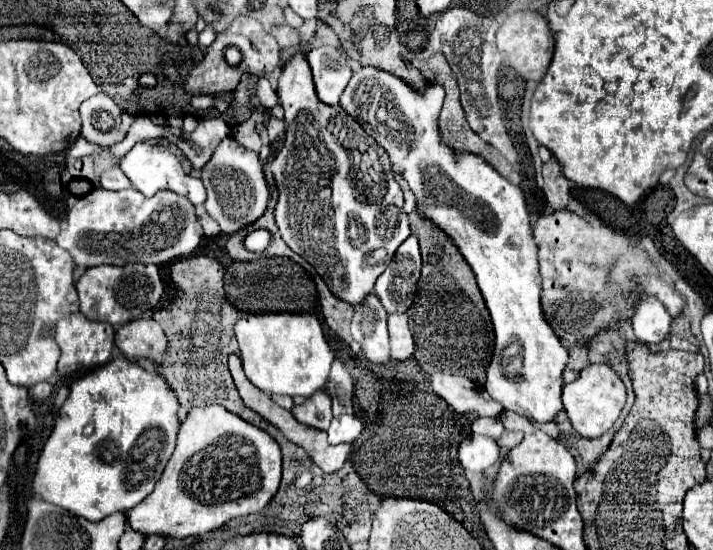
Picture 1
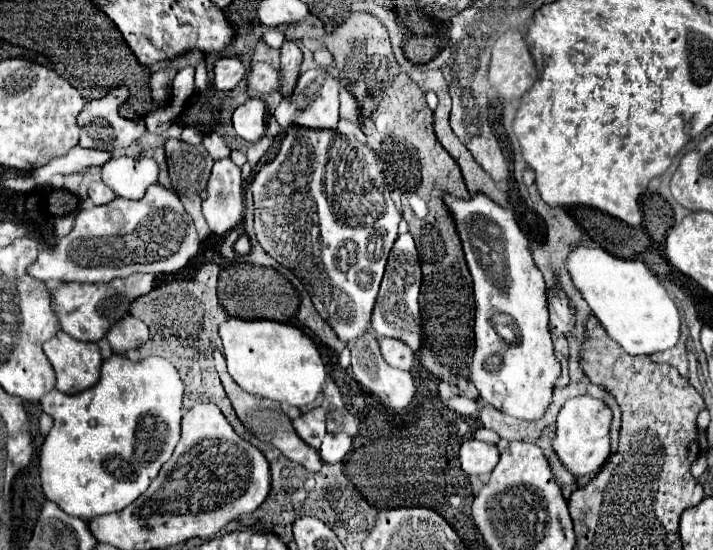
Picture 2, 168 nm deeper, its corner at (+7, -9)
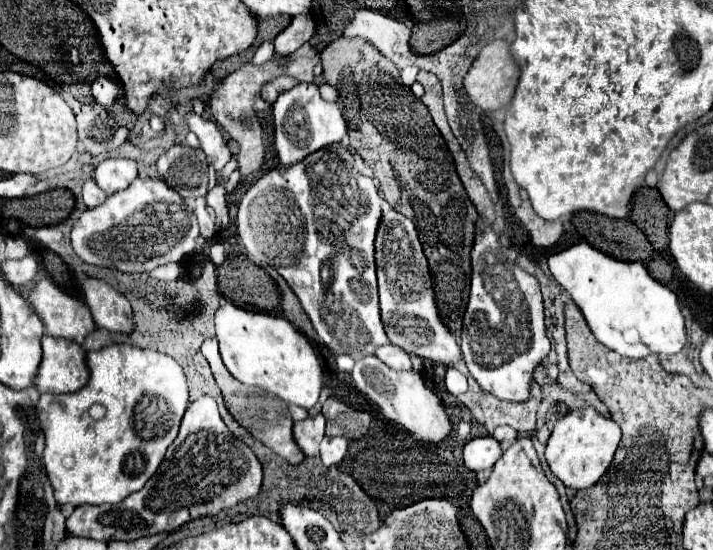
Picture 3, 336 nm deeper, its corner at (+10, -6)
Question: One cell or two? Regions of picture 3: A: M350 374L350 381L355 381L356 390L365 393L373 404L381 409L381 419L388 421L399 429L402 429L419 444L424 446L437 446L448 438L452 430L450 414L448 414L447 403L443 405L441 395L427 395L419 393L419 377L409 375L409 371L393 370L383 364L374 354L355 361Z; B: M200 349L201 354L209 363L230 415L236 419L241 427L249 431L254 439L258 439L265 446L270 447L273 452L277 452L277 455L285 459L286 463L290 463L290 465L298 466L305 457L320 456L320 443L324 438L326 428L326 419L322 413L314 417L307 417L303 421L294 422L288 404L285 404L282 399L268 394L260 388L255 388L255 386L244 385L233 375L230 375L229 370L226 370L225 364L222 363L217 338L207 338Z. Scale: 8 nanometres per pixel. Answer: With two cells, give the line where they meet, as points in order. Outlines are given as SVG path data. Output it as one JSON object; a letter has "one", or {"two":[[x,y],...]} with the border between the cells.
{"A":"one","B":{"two":[[294,422],[291,428],[294,442],[306,456]]}}

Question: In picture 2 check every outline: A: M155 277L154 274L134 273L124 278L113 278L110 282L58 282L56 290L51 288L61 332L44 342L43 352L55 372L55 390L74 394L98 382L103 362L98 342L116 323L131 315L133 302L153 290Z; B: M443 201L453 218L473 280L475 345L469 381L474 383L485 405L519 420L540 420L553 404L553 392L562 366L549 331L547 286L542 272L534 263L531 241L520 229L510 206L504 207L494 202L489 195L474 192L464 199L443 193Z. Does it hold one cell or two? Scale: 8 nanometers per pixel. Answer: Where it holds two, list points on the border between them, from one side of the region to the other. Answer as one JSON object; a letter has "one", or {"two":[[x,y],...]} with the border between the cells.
{"A":{"two":[[61,331],[78,339],[97,343]]},"B":"one"}

